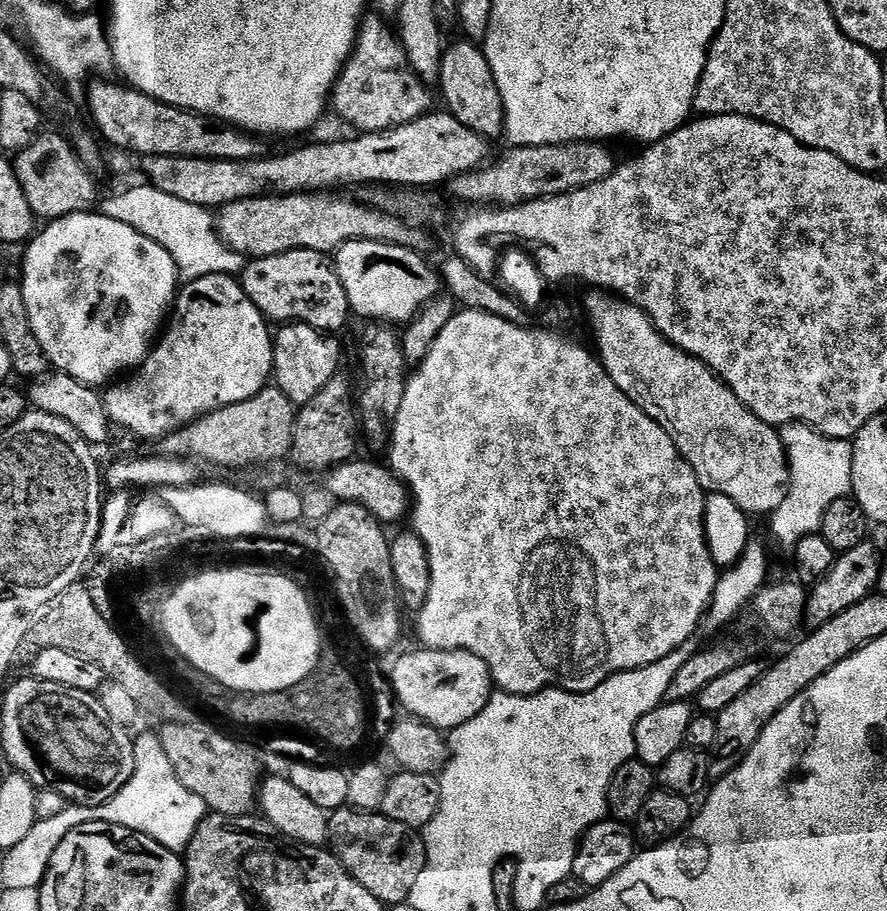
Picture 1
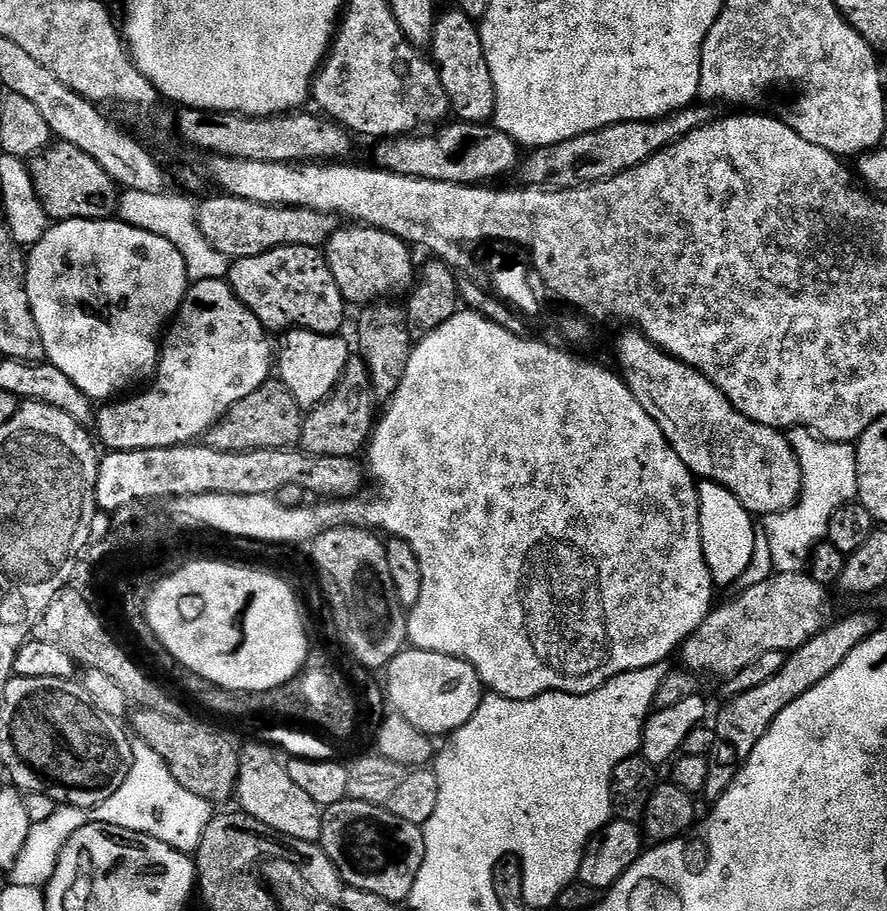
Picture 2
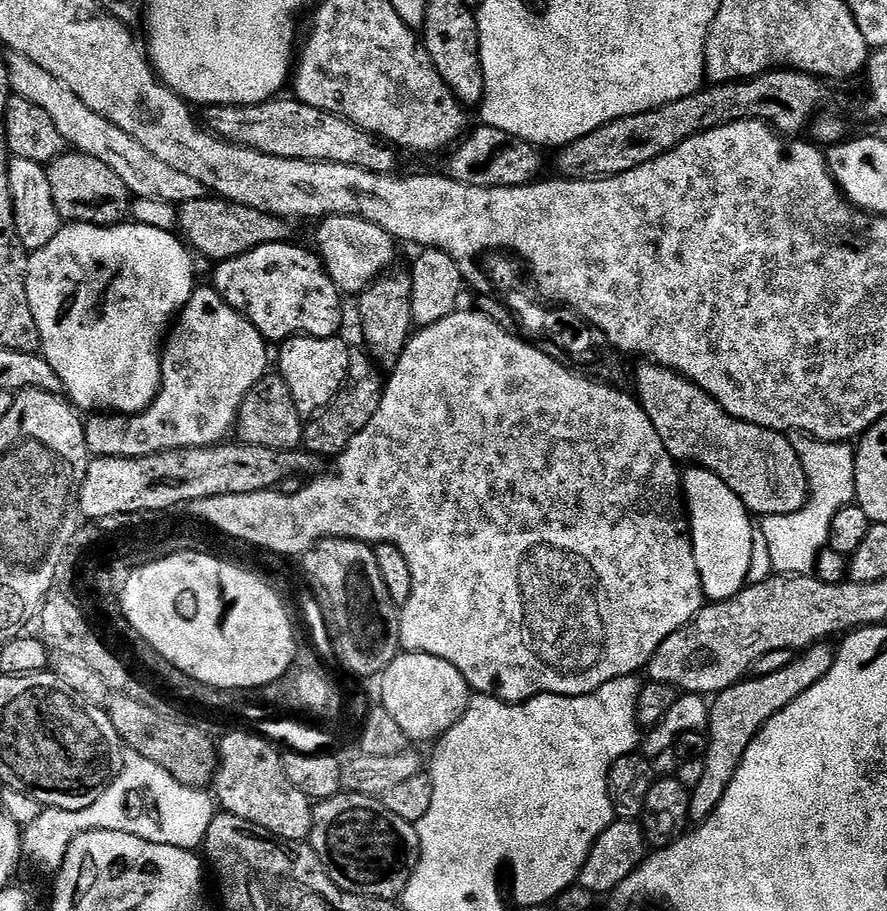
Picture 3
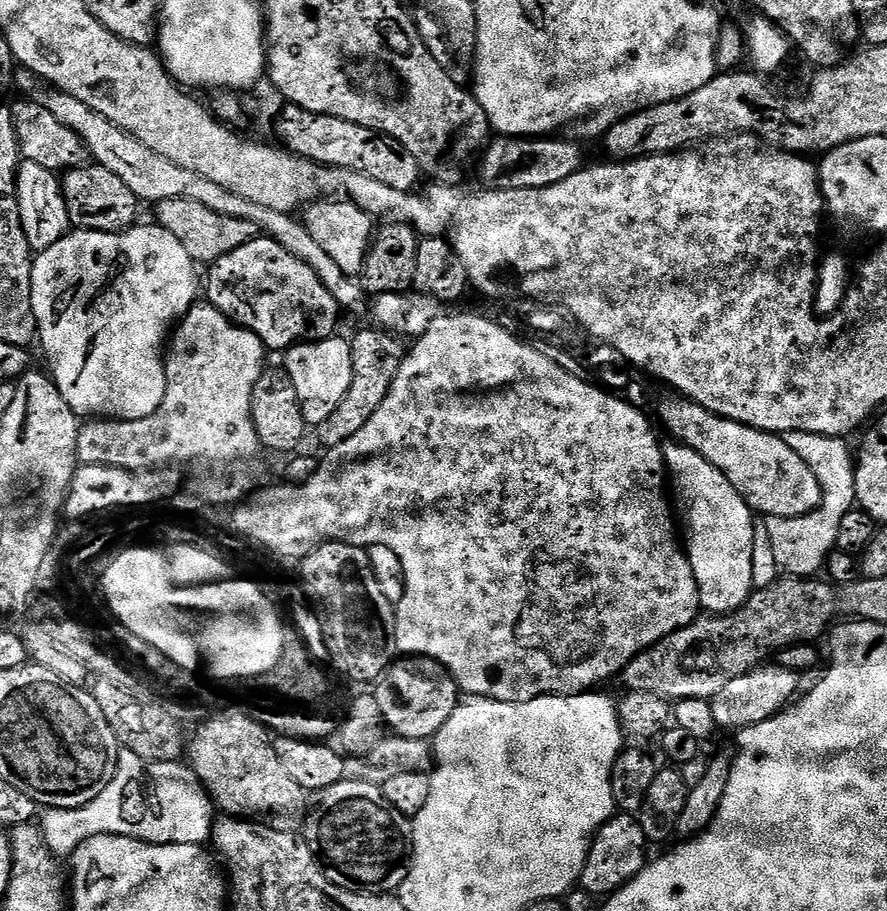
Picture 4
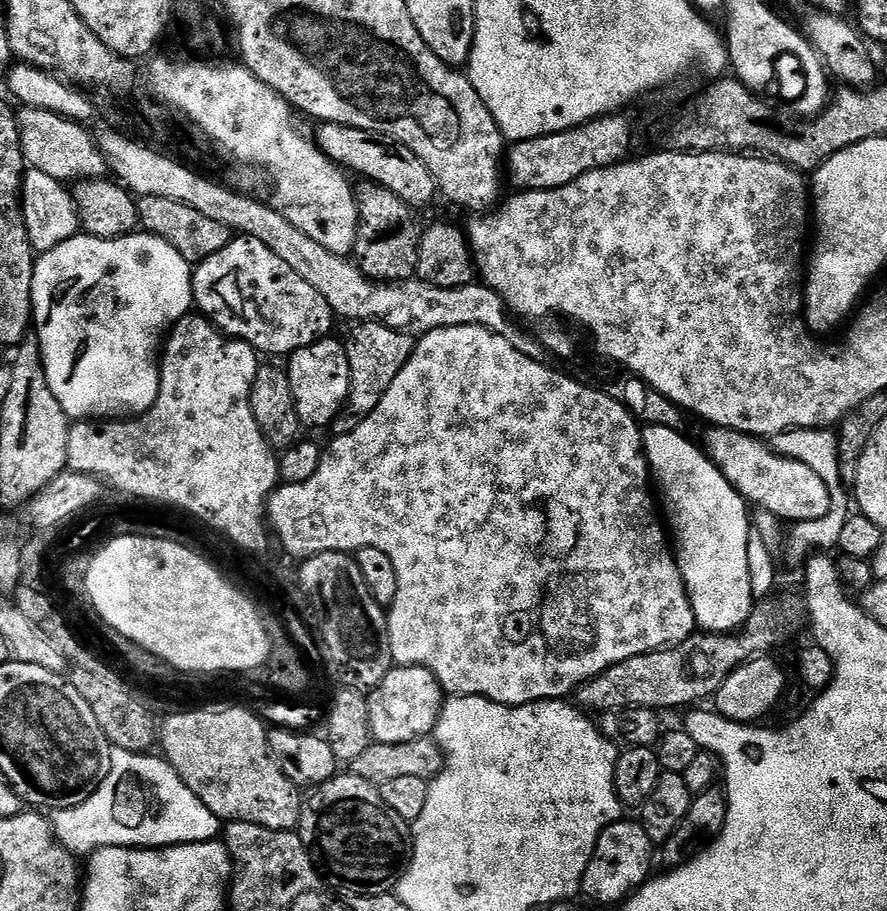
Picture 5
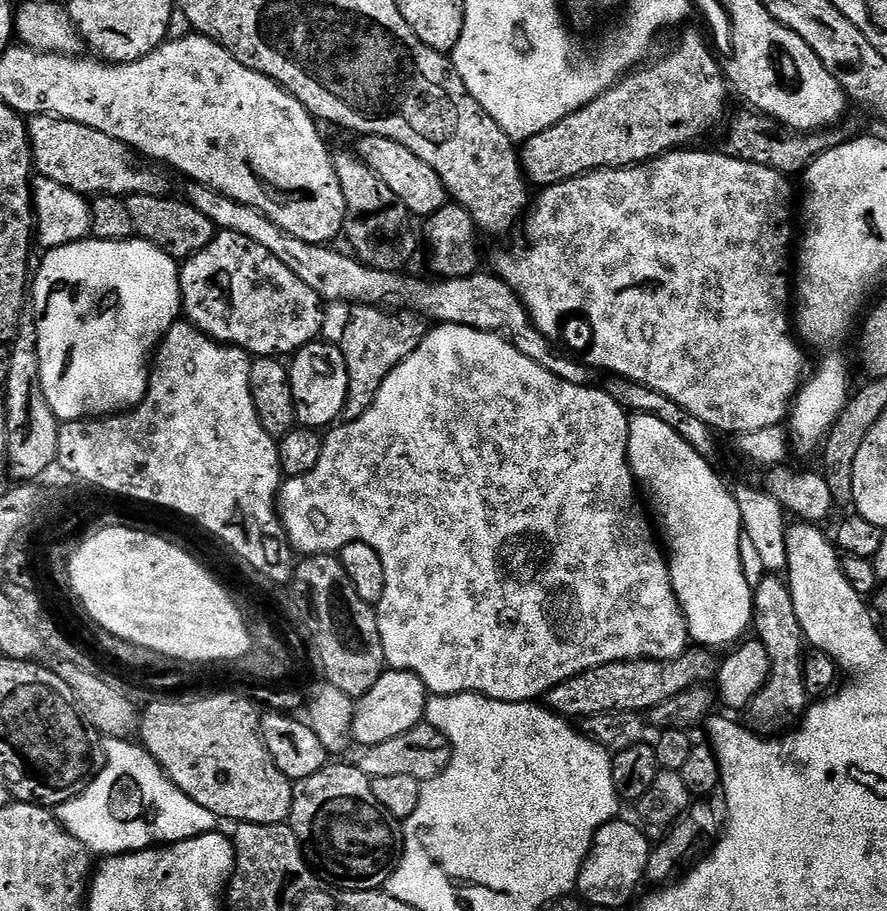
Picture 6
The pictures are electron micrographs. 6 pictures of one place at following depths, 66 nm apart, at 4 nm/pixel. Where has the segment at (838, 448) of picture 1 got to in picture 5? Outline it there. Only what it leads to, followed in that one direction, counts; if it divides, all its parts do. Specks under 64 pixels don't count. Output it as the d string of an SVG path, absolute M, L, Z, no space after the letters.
M789 428L787 432L779 432L778 435L771 437L772 451L810 466L810 470L814 470L814 474L818 474L818 478L822 478L822 482L826 482L828 493L832 499L830 510L826 510L826 518L797 520L787 529L786 553L788 552L788 556L792 560L804 562L809 556L819 553L821 550L835 549L838 538L842 534L842 526L846 526L848 521L850 492L839 474L838 444L837 433L826 428Z

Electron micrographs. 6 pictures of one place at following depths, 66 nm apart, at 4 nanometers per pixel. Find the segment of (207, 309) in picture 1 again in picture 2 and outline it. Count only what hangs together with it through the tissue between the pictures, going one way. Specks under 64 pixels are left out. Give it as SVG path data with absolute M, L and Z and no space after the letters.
M227 279L222 280L198 280L189 287L184 294L184 301L180 303L180 309L177 310L174 319L171 321L170 327L167 329L166 335L162 340L162 347L160 350L160 361L156 363L156 374L150 381L152 388L145 387L145 392L137 391L137 396L129 395L129 400L121 399L119 402L108 402L103 405L104 408L95 413L94 416L94 432L98 437L100 435L99 443L103 445L107 451L121 452L122 450L150 450L151 448L173 448L179 444L190 444L199 441L201 438L207 437L208 431L211 430L216 423L221 420L223 416L230 411L232 407L238 402L242 402L242 398L246 398L246 394L254 394L254 390L258 390L258 386L262 386L274 372L274 344L270 341L269 333L262 326L262 322L258 322L258 318L243 302L241 302L234 290L229 286Z

